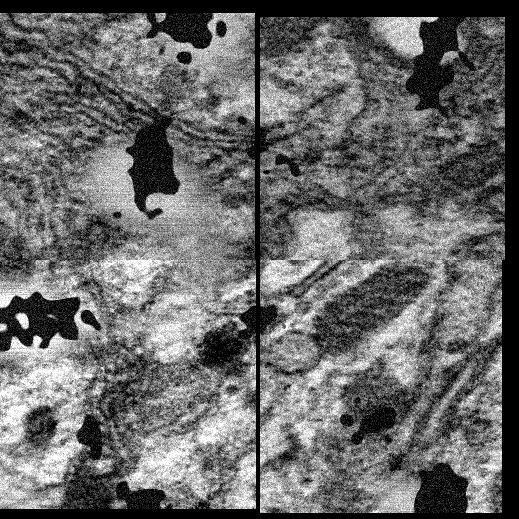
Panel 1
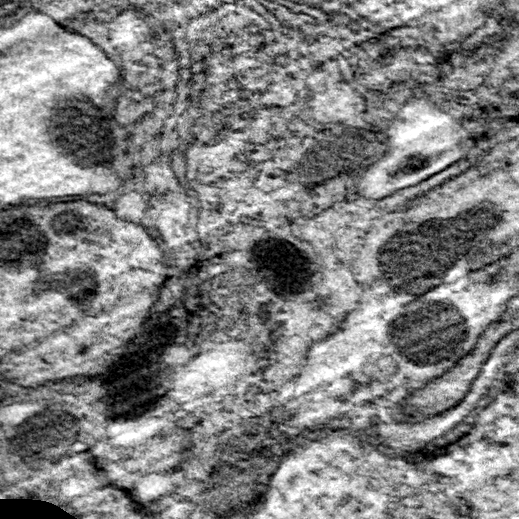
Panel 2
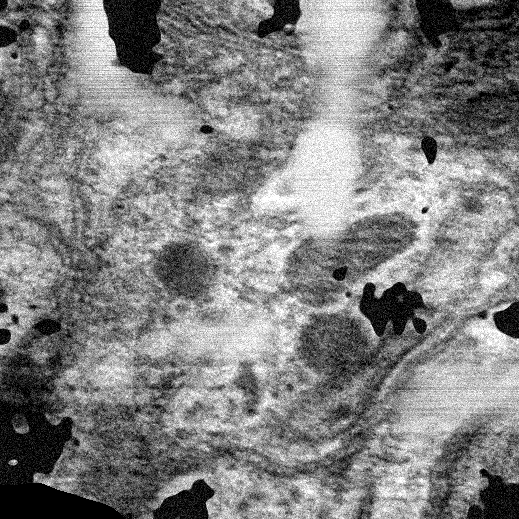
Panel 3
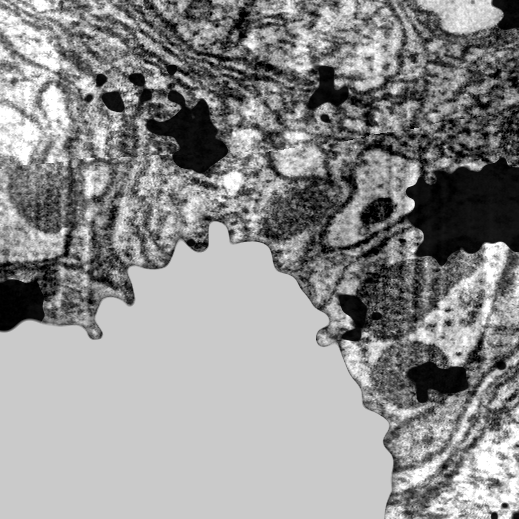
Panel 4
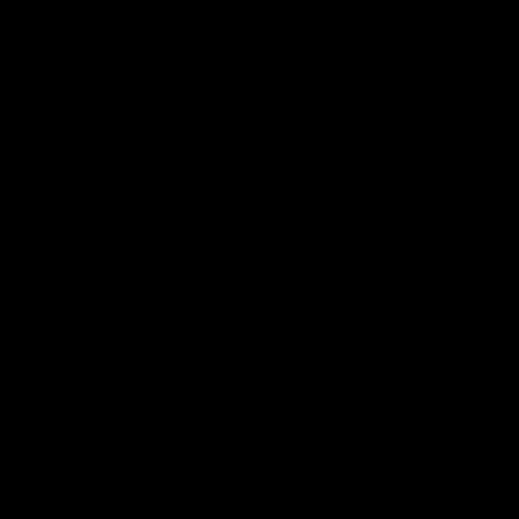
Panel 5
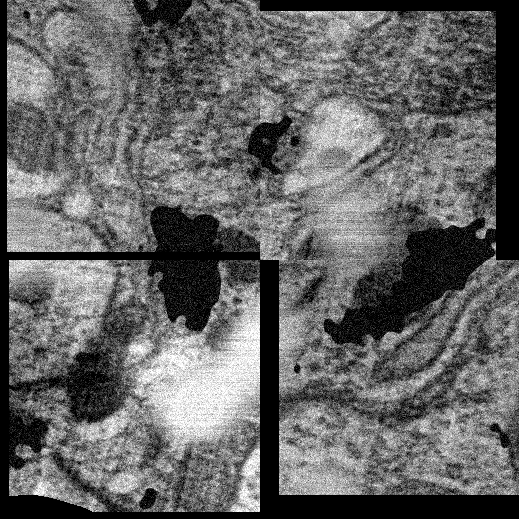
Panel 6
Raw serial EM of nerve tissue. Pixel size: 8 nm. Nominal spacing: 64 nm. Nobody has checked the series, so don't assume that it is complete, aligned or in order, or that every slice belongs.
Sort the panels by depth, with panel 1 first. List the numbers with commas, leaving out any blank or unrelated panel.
1, 3, 4, 2, 6

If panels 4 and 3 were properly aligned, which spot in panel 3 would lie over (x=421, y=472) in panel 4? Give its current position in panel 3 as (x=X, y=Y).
(x=332, y=442)

